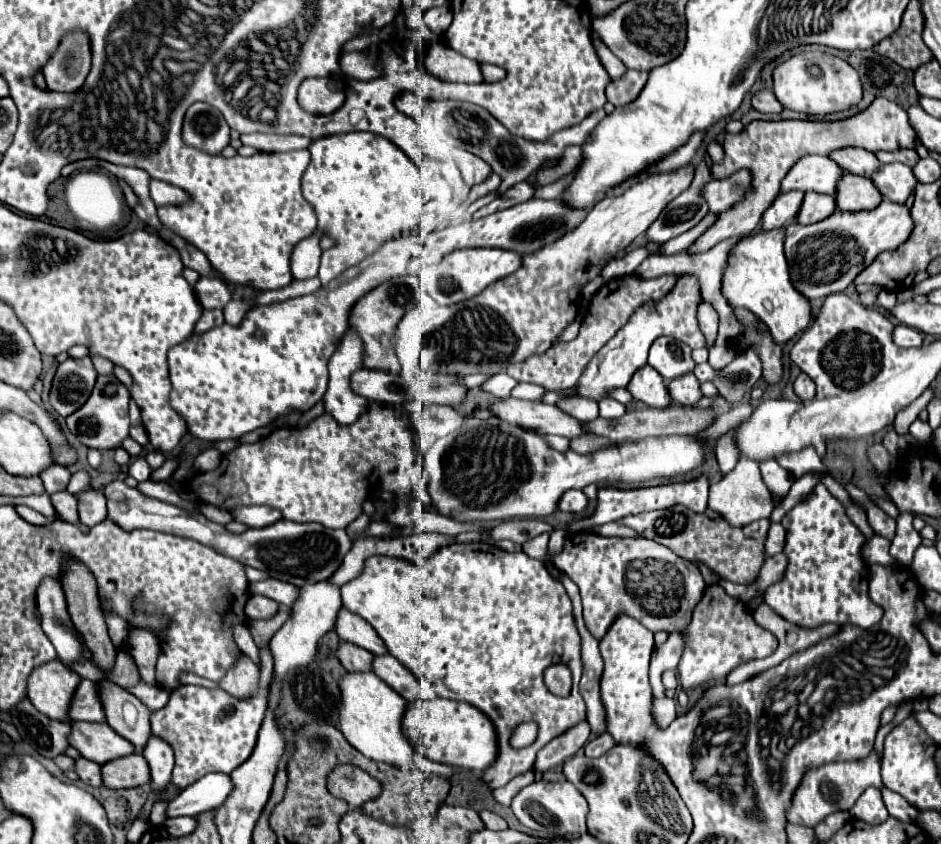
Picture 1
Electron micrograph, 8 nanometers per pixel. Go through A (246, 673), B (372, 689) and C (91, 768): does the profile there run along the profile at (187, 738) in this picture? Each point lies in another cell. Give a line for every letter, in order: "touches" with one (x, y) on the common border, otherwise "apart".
A: touches (243, 699)
B: apart
C: apart

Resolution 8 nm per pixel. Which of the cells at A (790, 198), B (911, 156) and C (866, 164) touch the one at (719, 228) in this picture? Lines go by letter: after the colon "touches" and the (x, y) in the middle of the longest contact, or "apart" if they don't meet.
A: touches (765, 209)
B: touches (895, 149)
C: touches (852, 146)

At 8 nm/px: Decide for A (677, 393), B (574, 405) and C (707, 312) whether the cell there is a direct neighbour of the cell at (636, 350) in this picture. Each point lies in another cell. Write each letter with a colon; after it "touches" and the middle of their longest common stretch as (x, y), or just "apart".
A: apart
B: touches (585, 397)
C: touches (698, 324)

